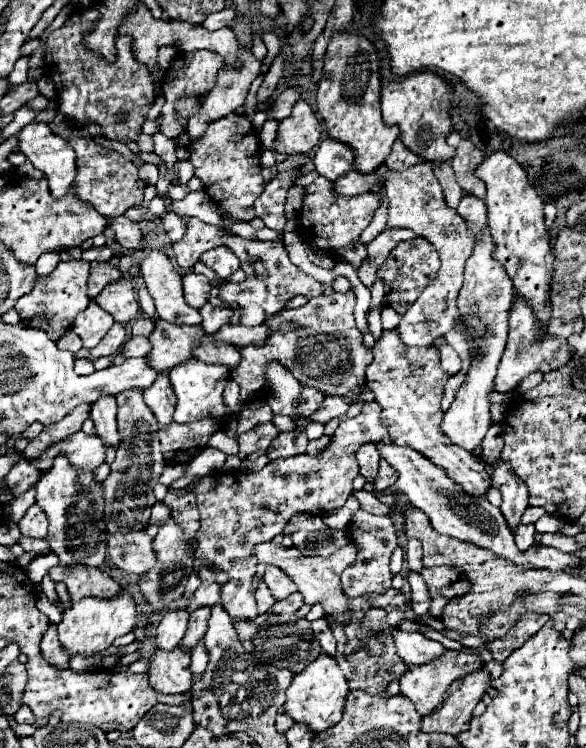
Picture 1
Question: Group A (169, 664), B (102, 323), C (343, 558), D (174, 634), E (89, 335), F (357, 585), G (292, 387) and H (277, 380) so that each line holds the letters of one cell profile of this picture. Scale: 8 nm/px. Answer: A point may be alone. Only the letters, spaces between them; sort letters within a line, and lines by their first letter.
A
B E
C
D
F
G H

